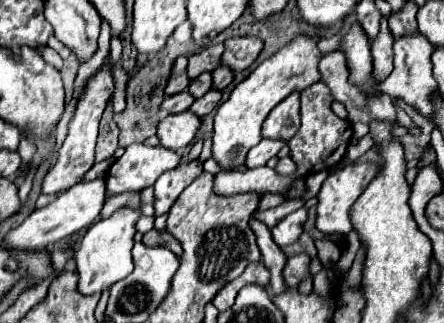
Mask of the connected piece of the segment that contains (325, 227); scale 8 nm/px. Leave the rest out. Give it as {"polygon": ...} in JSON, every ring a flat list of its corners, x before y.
{"polygon":[[354,163,326,177,318,193,316,227,324,233,350,233,350,205,362,195,370,179,374,179,378,165]]}

